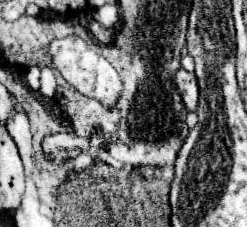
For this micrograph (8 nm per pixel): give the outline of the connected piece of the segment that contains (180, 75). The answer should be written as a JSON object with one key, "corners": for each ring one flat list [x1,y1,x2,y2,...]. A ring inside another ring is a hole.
{"corners":[[179,69,175,75,175,85,179,87,179,93,183,97,183,103,189,111,197,109,197,99,199,99,199,85,197,77,193,73,187,73,185,69]]}

